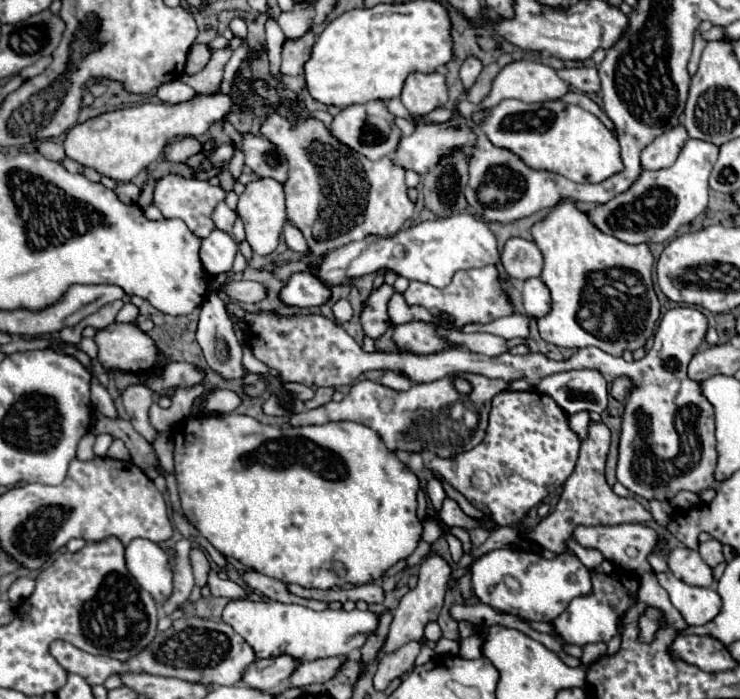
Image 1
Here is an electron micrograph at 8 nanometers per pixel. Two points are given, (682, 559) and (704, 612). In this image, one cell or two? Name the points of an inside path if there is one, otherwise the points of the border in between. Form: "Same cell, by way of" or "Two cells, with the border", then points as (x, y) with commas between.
Two cells, with the border (670, 572), (673, 572), (673, 575), (675, 575), (677, 579), (682, 579), (685, 583), (688, 583), (689, 585), (706, 588), (715, 587)

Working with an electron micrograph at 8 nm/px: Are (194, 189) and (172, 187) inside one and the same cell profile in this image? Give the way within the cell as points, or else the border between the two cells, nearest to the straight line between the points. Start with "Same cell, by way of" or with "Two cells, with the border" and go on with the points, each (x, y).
Same cell, by way of (183, 185)

